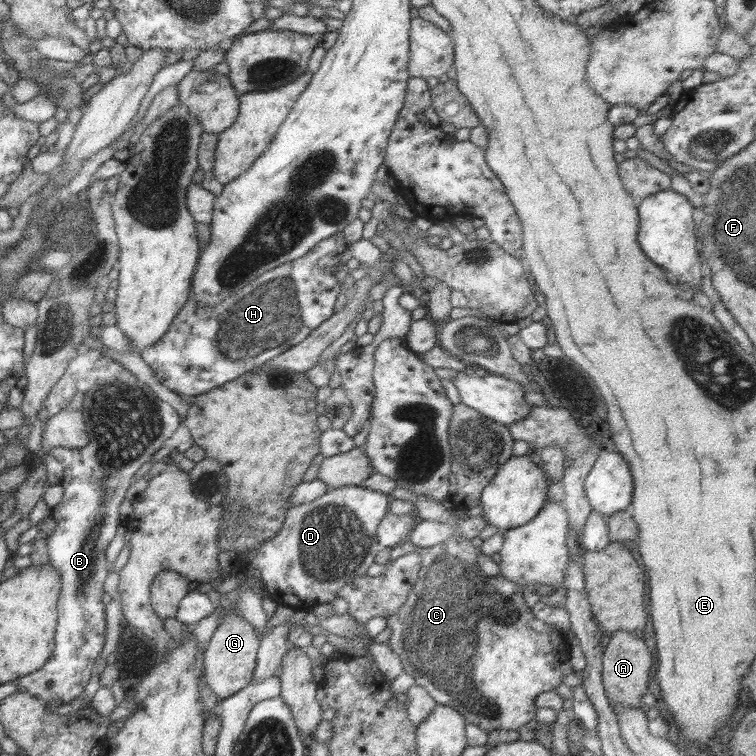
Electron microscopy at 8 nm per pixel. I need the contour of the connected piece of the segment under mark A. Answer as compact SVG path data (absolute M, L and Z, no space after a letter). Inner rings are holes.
M627 630L613 632L611 639L603 651L603 686L611 704L636 707L643 705L642 696L648 690L648 680L654 668L654 656L650 653L644 639Z

